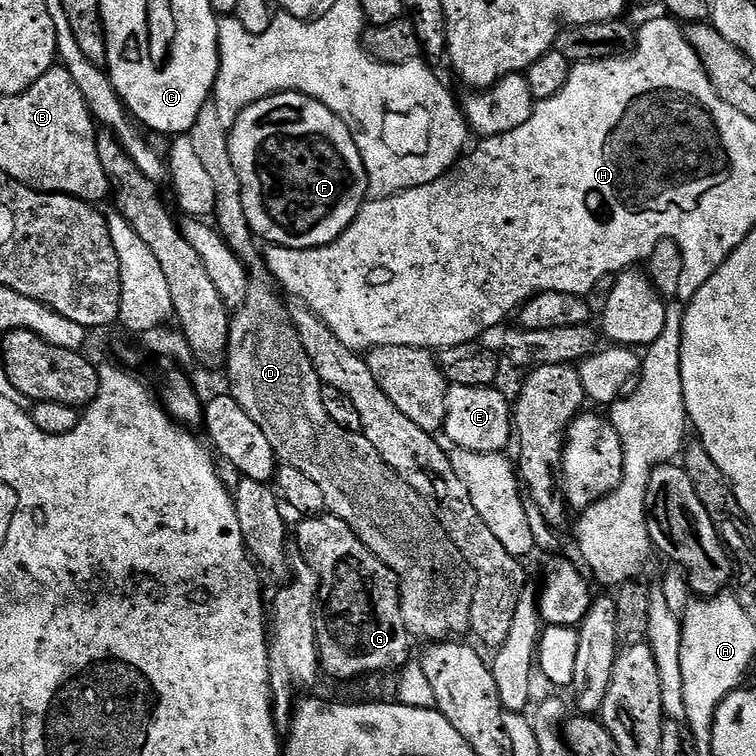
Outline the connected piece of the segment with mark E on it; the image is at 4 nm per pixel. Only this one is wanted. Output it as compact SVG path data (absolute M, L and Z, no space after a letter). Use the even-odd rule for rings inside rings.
M452 386L448 390L448 405L446 406L446 418L444 419L443 435L448 435L447 443L457 448L464 448L467 452L504 452L507 449L508 439L514 436L514 408L502 393L499 387L471 388L470 386Z

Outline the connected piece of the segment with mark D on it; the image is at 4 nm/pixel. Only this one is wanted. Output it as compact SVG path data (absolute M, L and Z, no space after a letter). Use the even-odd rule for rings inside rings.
M214 102L202 106L190 135L195 153L214 185L214 227L248 270L246 302L235 309L228 335L226 373L232 387L230 394L258 422L258 430L274 446L277 461L302 470L302 474L318 482L325 509L342 518L396 575L409 637L428 640L424 642L452 642L467 637L473 585L466 558L442 530L438 518L430 514L430 506L422 502L406 478L386 466L382 454L370 446L364 433L346 430L326 414L320 379L302 346L289 305L284 305L285 297L273 283L262 252L256 249L258 240L248 224L246 206L242 206L242 186L230 154L230 130L222 126Z

